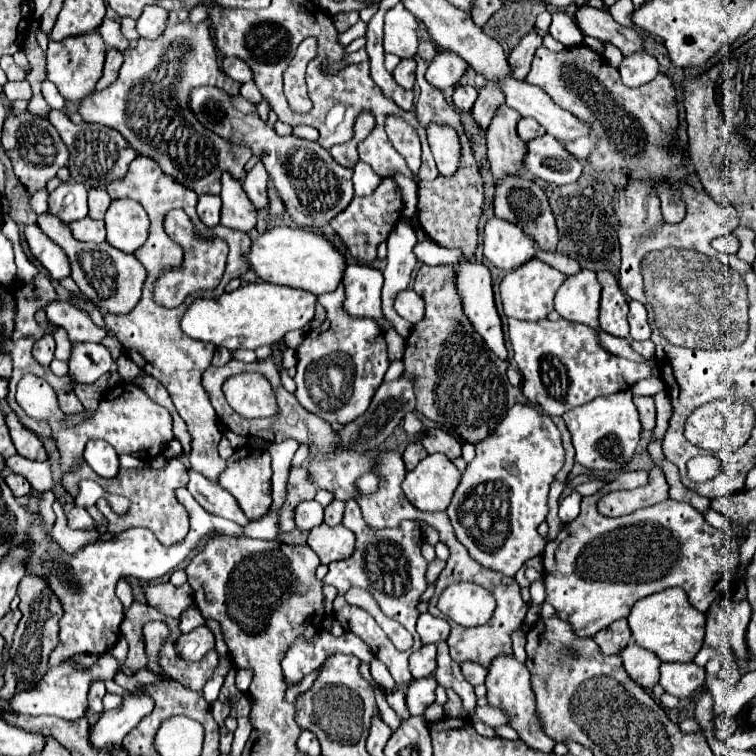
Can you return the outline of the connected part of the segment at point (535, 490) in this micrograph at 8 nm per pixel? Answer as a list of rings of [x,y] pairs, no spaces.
[[[515,404],[505,420],[499,424],[495,434],[479,442],[477,456],[463,470],[461,484],[455,490],[453,504],[449,504],[447,514],[451,518],[451,526],[455,530],[457,540],[467,548],[469,556],[487,570],[499,572],[503,576],[515,576],[515,572],[523,566],[525,560],[533,556],[541,556],[545,548],[545,540],[537,534],[537,526],[549,514],[549,486],[555,474],[563,468],[563,446],[561,434],[557,426],[551,422],[547,414],[541,414],[529,404]]]

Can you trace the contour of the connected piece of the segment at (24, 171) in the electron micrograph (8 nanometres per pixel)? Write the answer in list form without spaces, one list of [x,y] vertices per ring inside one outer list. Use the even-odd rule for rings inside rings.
[[[23,112],[19,116],[11,114],[5,118],[3,124],[3,148],[13,164],[13,174],[19,178],[19,182],[27,188],[29,194],[45,188],[45,184],[57,176],[57,170],[67,164],[69,152],[65,144],[61,142],[57,128],[43,118],[35,118],[29,112]]]

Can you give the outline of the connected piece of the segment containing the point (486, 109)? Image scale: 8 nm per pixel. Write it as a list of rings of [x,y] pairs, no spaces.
[[[487,82],[487,86],[479,90],[479,98],[475,100],[475,104],[471,108],[475,126],[479,130],[485,130],[493,118],[493,112],[503,102],[505,102],[505,96],[501,94],[501,90],[497,90],[497,86],[493,86],[493,82]]]

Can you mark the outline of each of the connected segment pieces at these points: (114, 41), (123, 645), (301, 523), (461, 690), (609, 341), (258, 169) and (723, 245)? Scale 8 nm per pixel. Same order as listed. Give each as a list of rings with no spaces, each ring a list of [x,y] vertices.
[[[103,18],[103,24],[99,26],[99,32],[105,40],[105,44],[109,48],[117,48],[117,50],[125,50],[129,46],[127,38],[121,34],[121,24],[115,22],[115,20],[109,20],[109,18]]]
[[[123,635],[119,636],[114,649],[112,648],[110,650],[110,653],[119,661],[119,664],[121,666],[121,671],[123,673],[133,674],[130,668],[127,668],[127,666],[125,666],[125,659],[128,653],[128,643],[123,637]]]
[[[315,500],[301,502],[301,506],[297,506],[295,510],[295,522],[297,528],[309,532],[313,526],[319,526],[323,522],[323,506]]]
[[[447,642],[437,644],[437,670],[435,680],[443,688],[453,688],[457,696],[461,698],[465,712],[473,712],[477,708],[477,698],[473,692],[473,686],[463,678],[459,664],[449,656]]]
[[[604,331],[599,332],[599,338],[601,346],[611,354],[631,361],[643,362],[643,357],[631,348],[629,339],[616,337]]]
[[[257,162],[245,174],[243,190],[247,192],[247,196],[249,196],[249,200],[253,202],[255,208],[263,208],[263,206],[269,204],[269,198],[267,198],[267,180],[269,180],[269,174],[267,174],[263,162]]]
[[[733,234],[715,238],[715,240],[711,242],[711,246],[713,246],[717,252],[725,252],[725,254],[737,254],[737,250],[739,250],[739,242],[737,242],[737,238],[735,238]]]

